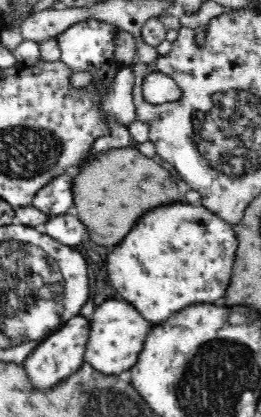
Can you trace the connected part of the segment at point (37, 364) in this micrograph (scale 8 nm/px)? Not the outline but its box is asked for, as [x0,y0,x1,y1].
[25,315,89,389]

